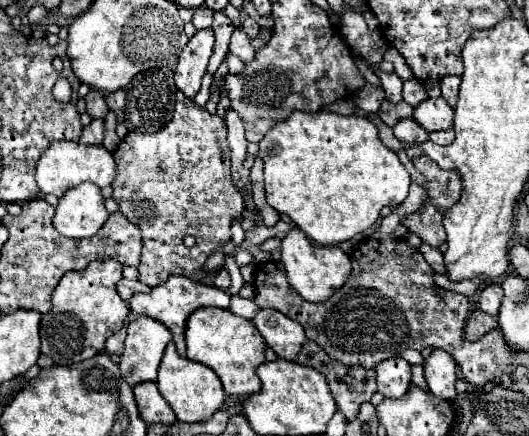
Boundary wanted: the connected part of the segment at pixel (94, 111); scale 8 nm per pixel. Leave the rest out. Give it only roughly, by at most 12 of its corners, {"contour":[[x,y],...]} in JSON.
{"contour":[[101,92],[87,94],[87,114],[105,118],[109,112]]}

